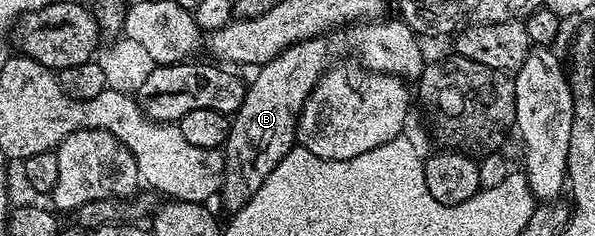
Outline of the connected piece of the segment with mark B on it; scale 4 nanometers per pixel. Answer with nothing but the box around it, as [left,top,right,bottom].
[219,19,425,214]

